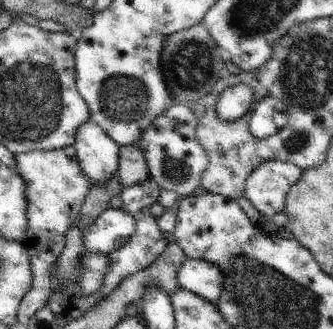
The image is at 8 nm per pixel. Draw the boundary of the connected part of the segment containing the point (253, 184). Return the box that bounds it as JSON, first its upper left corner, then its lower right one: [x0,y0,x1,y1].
[244,159,303,220]

